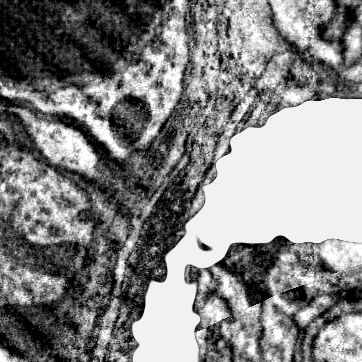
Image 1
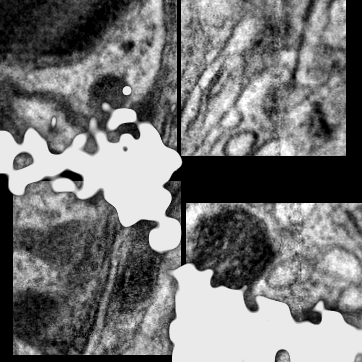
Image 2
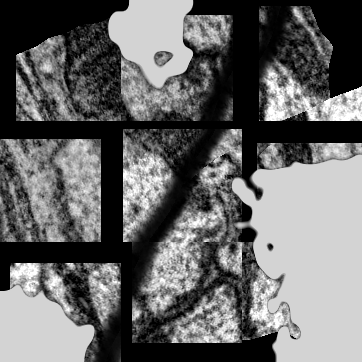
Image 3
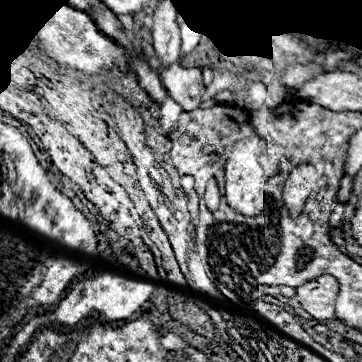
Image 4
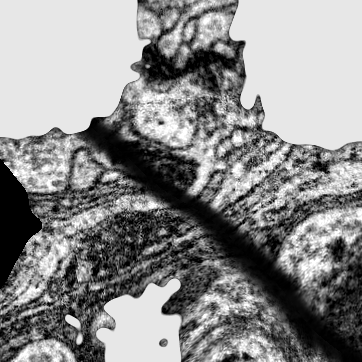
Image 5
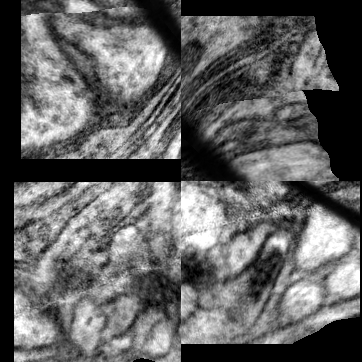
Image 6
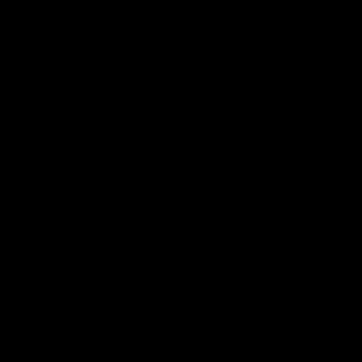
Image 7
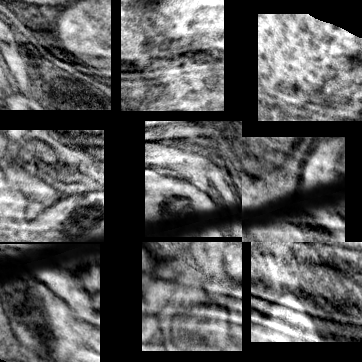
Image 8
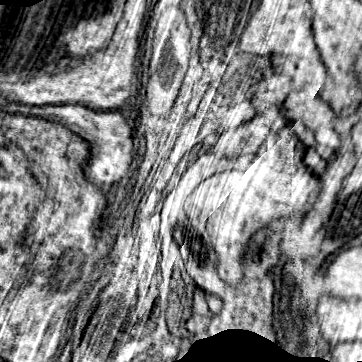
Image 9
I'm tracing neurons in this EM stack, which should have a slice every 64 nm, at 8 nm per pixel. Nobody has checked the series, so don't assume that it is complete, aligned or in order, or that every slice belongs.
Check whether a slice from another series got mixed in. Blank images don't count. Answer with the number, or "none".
3

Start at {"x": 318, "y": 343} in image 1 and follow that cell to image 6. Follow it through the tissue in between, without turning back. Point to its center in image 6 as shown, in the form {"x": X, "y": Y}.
{"x": 326, "y": 239}

